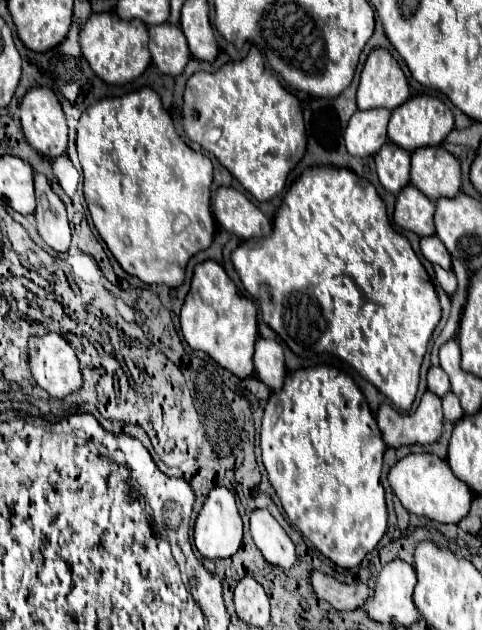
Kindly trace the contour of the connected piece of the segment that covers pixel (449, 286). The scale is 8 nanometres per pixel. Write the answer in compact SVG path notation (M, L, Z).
M434 266L434 272L436 272L436 280L444 288L444 292L452 296L456 292L456 276L454 276L454 272L438 268L438 266Z

